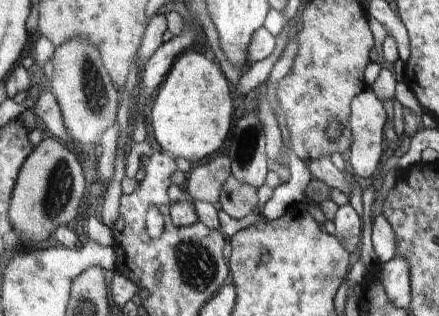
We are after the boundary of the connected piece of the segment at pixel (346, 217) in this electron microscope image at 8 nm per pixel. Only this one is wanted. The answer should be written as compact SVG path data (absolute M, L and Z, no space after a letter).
M342 204L338 207L333 222L336 238L348 252L354 252L358 246L361 246L363 220L350 204Z

